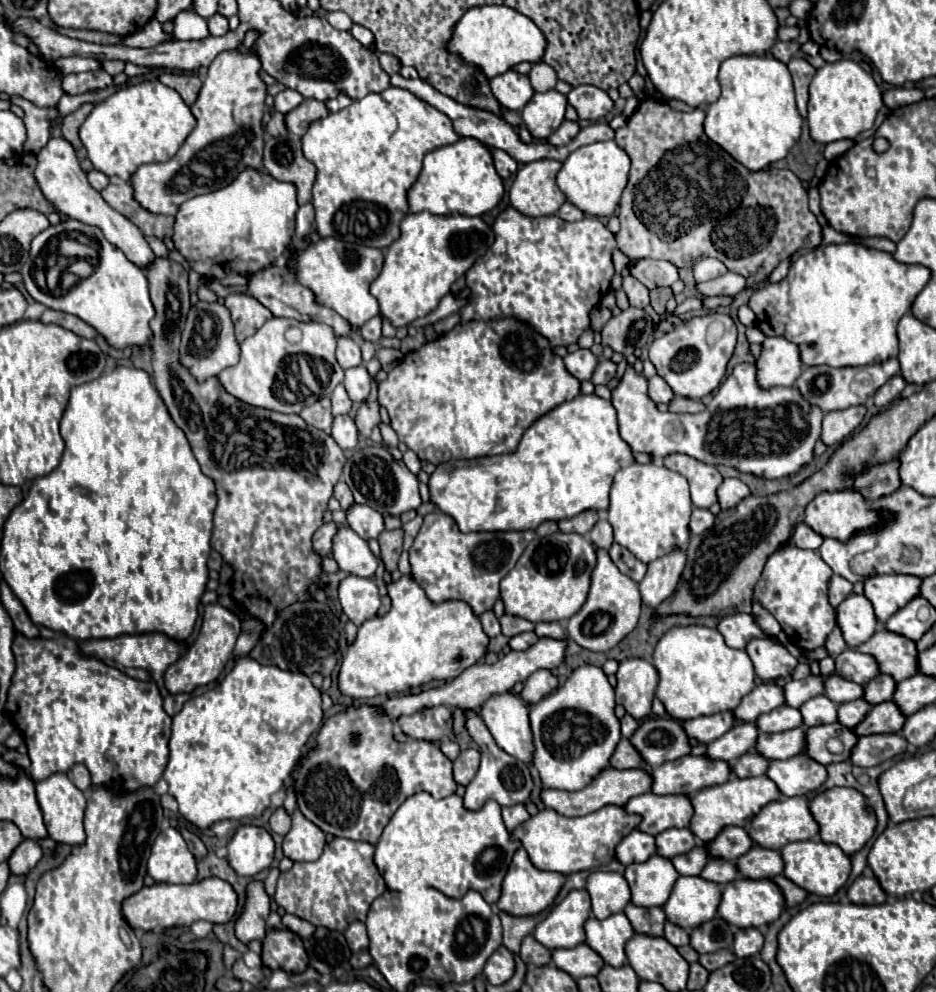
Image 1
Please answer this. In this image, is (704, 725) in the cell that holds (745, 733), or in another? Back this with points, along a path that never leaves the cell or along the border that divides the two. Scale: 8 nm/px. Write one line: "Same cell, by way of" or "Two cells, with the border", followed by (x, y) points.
Two cells, with the border (707, 745), (710, 742), (714, 742), (714, 740), (720, 738), (720, 736), (728, 732), (728, 730), (731, 730), (735, 726), (735, 723)

